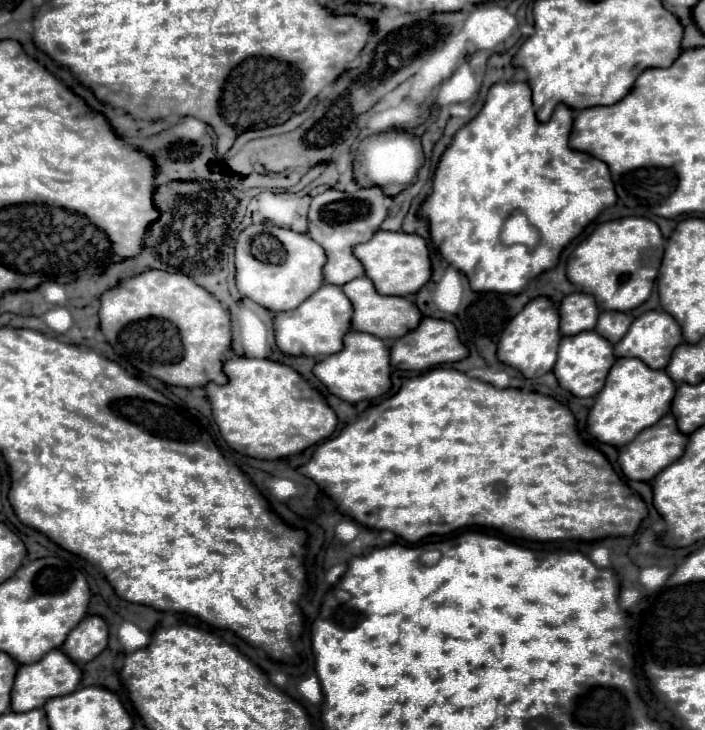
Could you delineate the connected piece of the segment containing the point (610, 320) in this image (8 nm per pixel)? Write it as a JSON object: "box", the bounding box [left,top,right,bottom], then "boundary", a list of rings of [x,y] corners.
{"box":[596,312,632,344],"boundary":[[[602,312],[596,324],[596,332],[604,336],[608,342],[616,344],[624,332],[628,332],[628,324],[632,324],[632,316],[626,312]]]}

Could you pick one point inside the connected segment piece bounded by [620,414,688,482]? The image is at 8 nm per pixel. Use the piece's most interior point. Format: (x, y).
(653, 449)

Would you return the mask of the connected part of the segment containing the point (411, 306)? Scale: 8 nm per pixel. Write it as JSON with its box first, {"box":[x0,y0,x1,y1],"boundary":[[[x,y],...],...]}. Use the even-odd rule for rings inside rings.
{"box":[342,276,422,340],"boundary":[[[366,276],[356,278],[348,284],[342,286],[344,294],[350,298],[354,304],[354,314],[352,314],[352,328],[360,332],[374,334],[382,340],[396,340],[396,336],[404,336],[404,332],[412,332],[416,324],[422,320],[422,312],[410,298],[400,298],[400,296],[380,296]]]}

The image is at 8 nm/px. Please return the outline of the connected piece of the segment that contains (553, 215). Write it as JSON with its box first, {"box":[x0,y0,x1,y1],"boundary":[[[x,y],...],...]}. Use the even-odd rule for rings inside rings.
{"box":[420,82,618,294],"boundary":[[[526,82],[494,84],[480,114],[458,130],[452,144],[442,154],[434,174],[432,194],[422,204],[420,214],[426,216],[430,224],[432,242],[442,242],[438,246],[442,258],[468,276],[472,290],[518,294],[528,280],[554,268],[560,252],[580,236],[602,210],[618,202],[608,164],[568,146],[572,122],[574,118],[568,106],[554,110],[554,116],[548,122],[538,122],[532,104],[532,90]],[[516,210],[522,210],[528,222],[538,230],[538,244],[534,250],[524,244],[506,246],[500,240],[504,220]]]}

